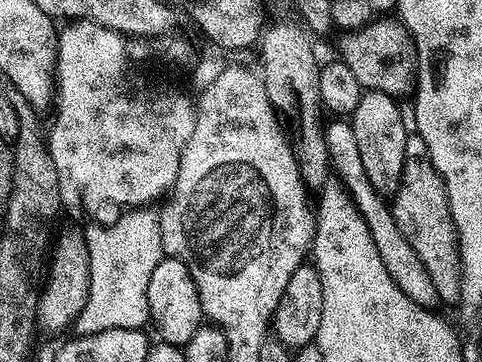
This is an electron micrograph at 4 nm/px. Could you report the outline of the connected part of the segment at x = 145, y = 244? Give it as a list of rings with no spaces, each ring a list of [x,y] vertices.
[[[132,208],[121,213],[117,222],[109,226],[92,226],[84,230],[84,239],[90,252],[90,288],[88,299],[74,323],[77,335],[97,334],[106,332],[110,328],[130,328],[138,330],[149,321],[148,316],[148,289],[150,288],[150,275],[154,268],[158,268],[160,259],[165,257],[160,231],[160,216],[152,208]]]

